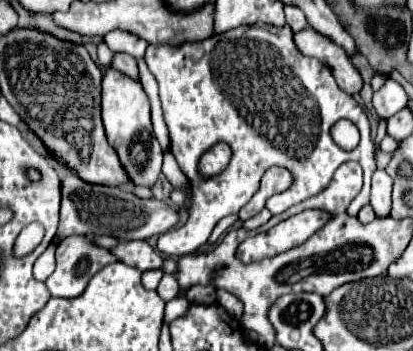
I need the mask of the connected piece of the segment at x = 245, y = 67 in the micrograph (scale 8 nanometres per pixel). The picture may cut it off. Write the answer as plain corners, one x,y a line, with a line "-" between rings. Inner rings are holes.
289,25
237,27
195,43
149,45
145,61
159,85
163,117
171,137
171,153
193,183
189,219
183,227
171,229
159,237
157,249
161,253
181,257
205,245
217,221
239,213
259,189
261,175
273,165
287,167
295,177
289,193
267,199
265,207
273,215
323,191
335,169
345,161
357,161
365,175
361,193
347,207
348,215
357,216
359,209
369,203
371,175
377,169
377,147
371,139
369,119
361,105
337,87
329,67
297,49
-
339,119
353,121
361,133
357,149
349,153
339,149
329,135
329,127
-
217,141
229,143
233,151
231,163
221,175
201,181
197,179
197,161

